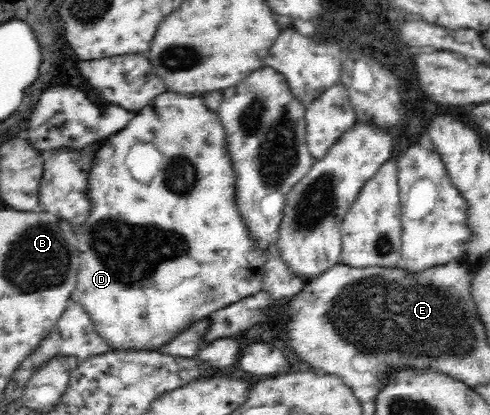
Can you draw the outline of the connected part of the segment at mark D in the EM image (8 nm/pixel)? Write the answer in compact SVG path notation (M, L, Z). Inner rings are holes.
M177 91L158 95L152 105L140 110L136 115L137 117L133 117L123 131L119 131L117 135L111 135L109 139L105 139L100 144L101 151L97 151L89 179L89 193L91 193L93 200L93 211L85 223L87 227L83 227L83 233L77 235L79 237L78 246L81 247L81 271L78 271L74 298L83 306L85 314L89 316L89 320L93 324L96 335L109 349L157 349L157 347L165 347L167 343L179 337L183 331L187 331L195 323L207 319L219 309L233 305L244 297L257 293L261 289L267 273L265 263L267 263L268 256L265 251L261 250L257 240L253 238L248 224L241 216L240 204L237 203L236 170L233 168L233 160L229 154L227 130L221 122L220 115L207 107L202 95L177 93ZM145 142L147 145L151 143L162 155L158 165L159 171L149 181L141 181L141 165L139 167L135 165L137 157L139 157L137 153L141 151L141 149L135 149L135 145L139 147L139 145L145 145ZM131 307L139 307L141 309L139 315Z

